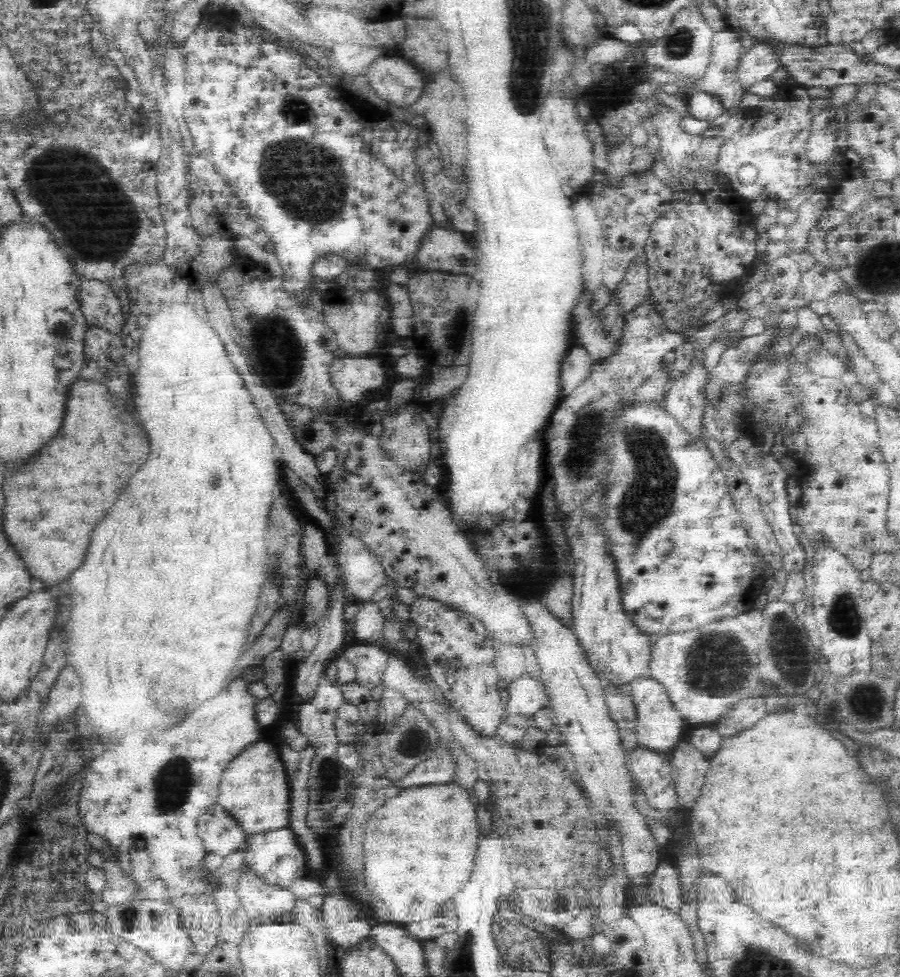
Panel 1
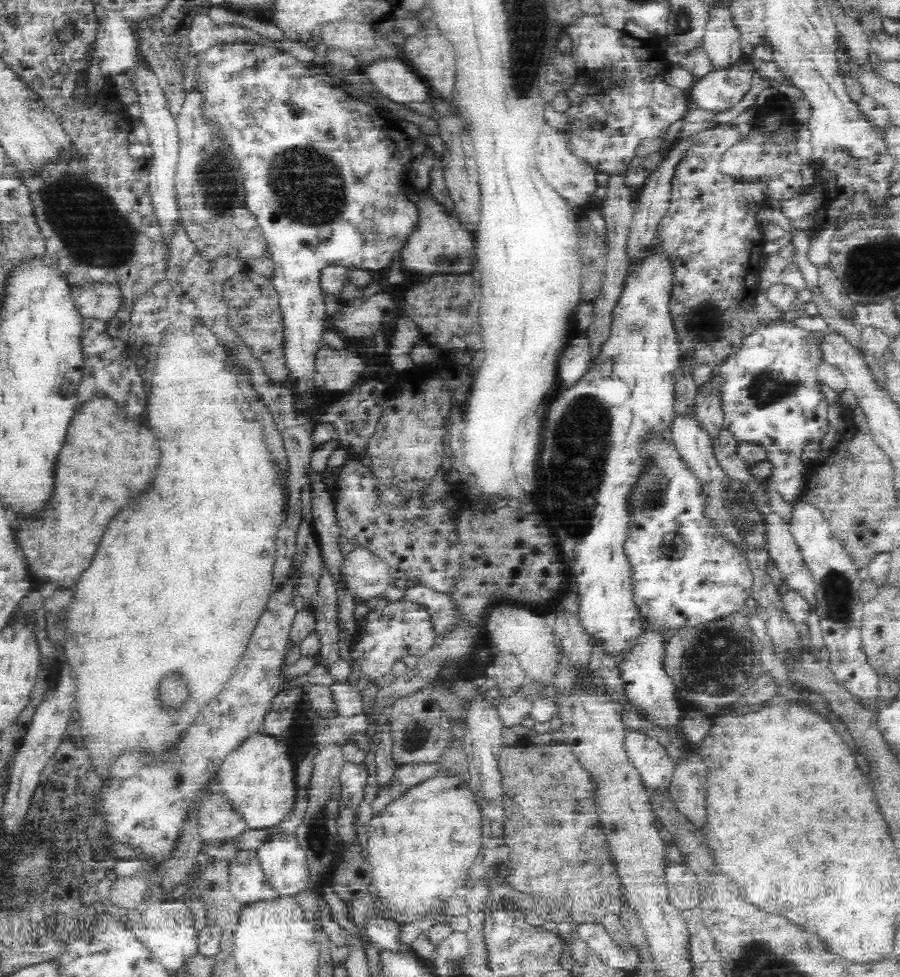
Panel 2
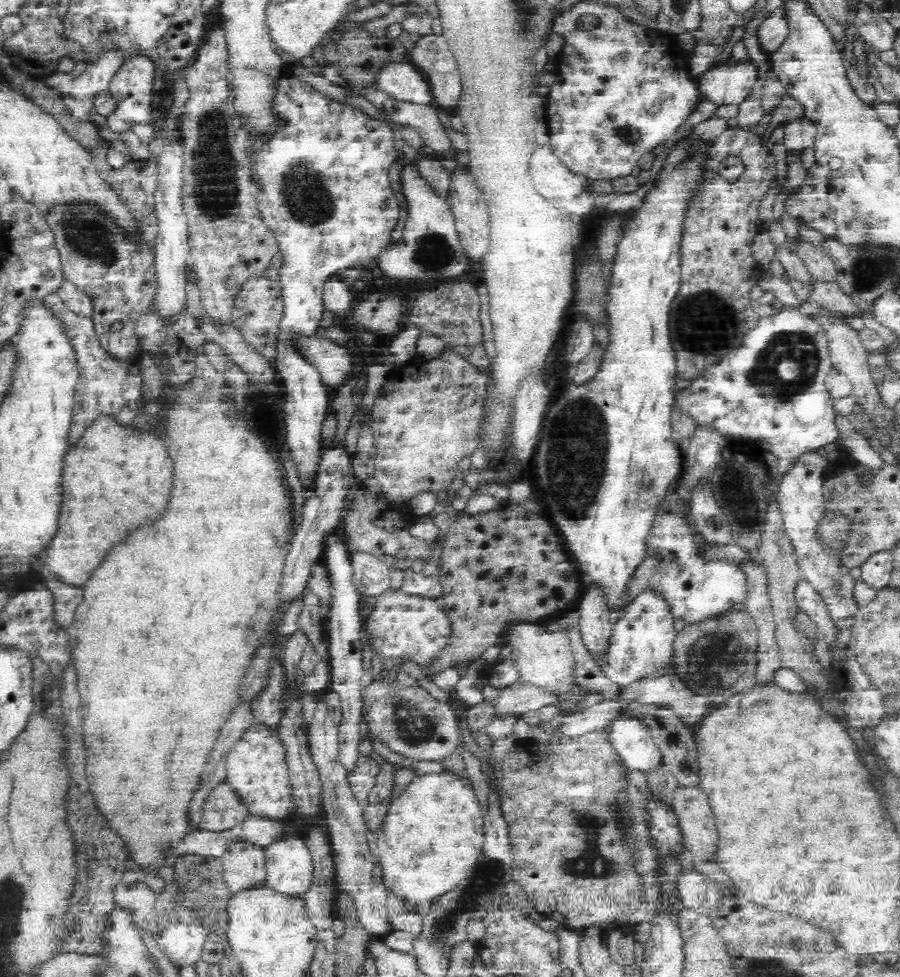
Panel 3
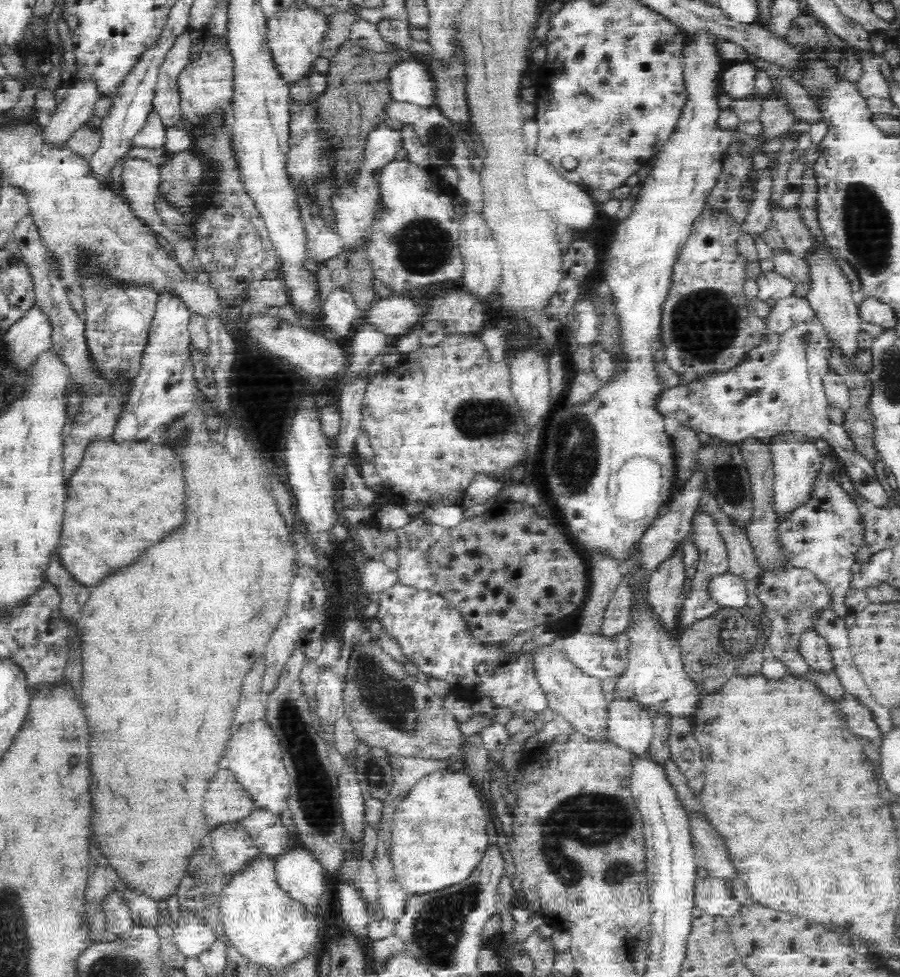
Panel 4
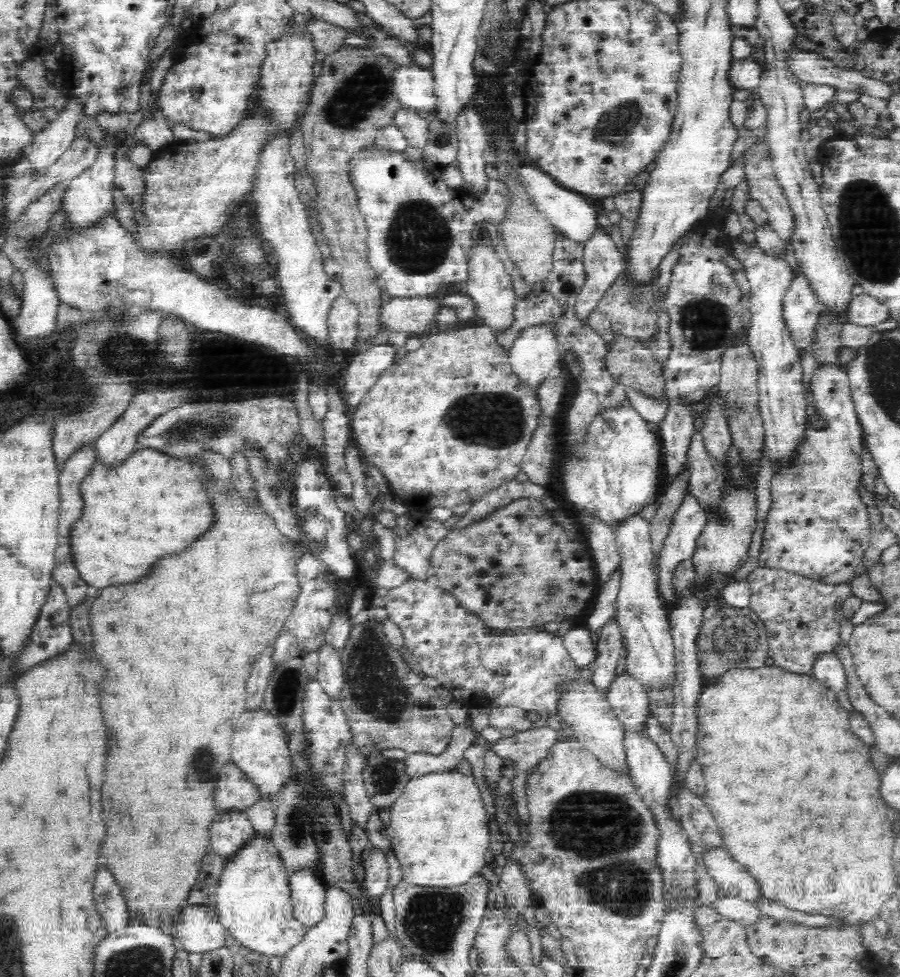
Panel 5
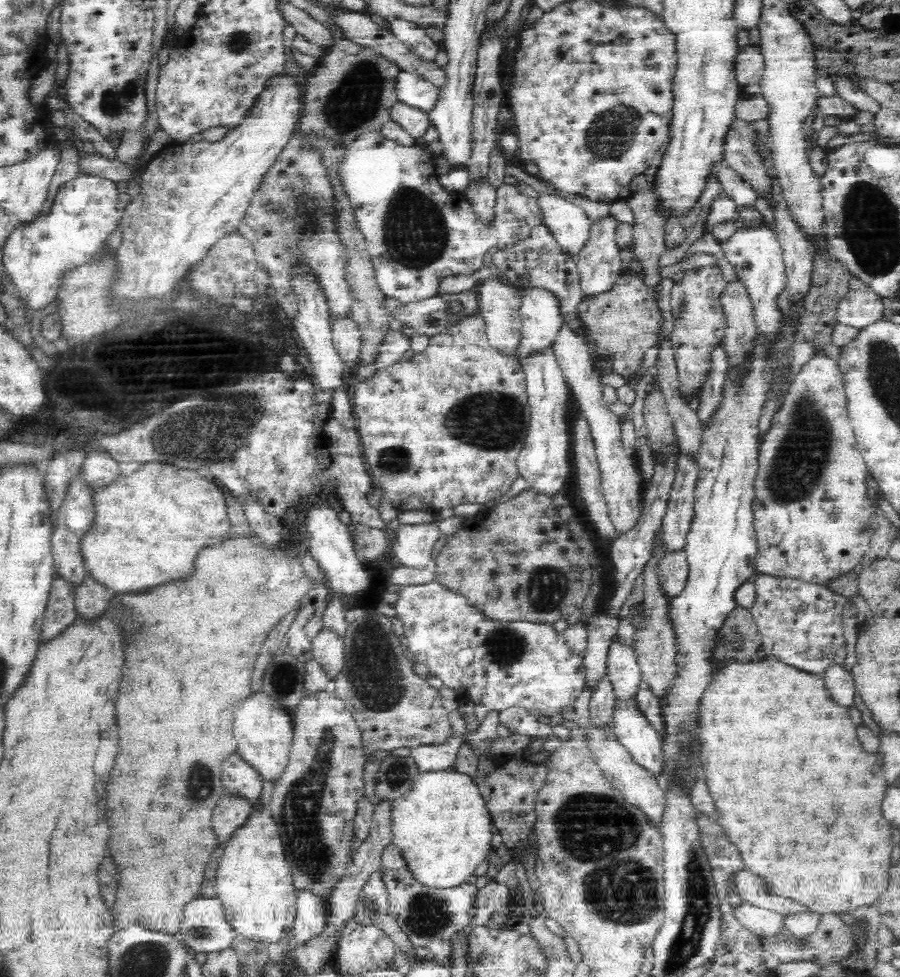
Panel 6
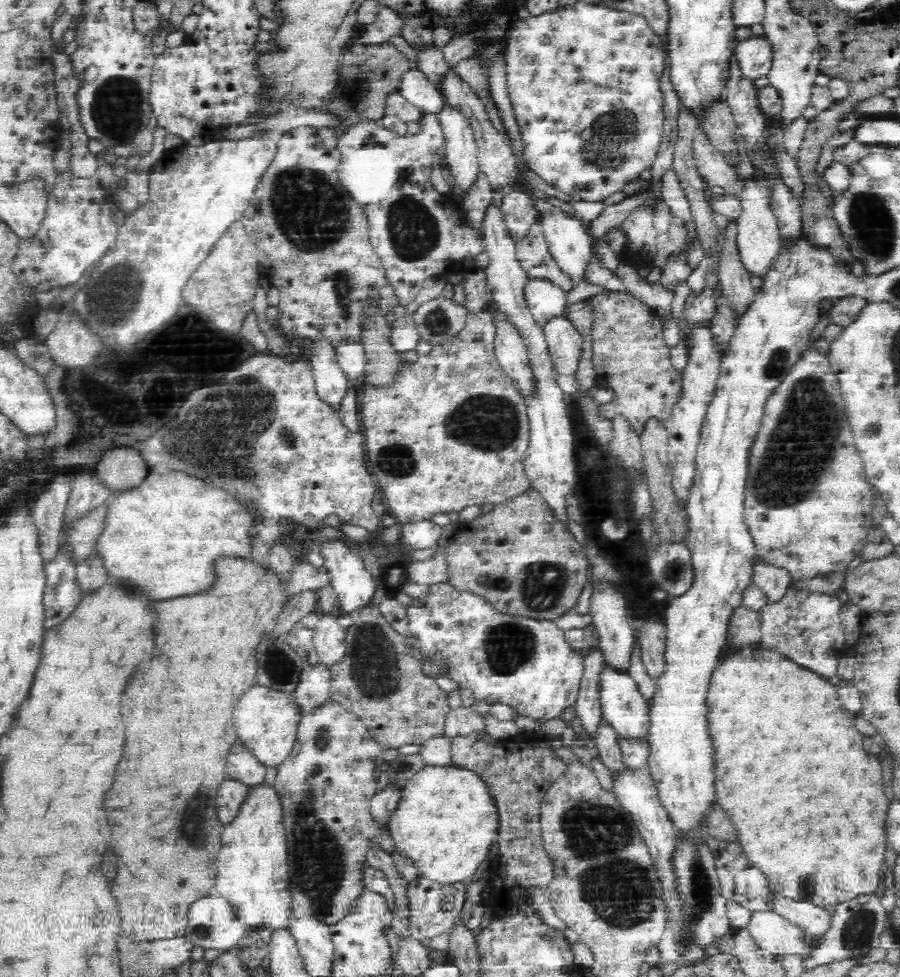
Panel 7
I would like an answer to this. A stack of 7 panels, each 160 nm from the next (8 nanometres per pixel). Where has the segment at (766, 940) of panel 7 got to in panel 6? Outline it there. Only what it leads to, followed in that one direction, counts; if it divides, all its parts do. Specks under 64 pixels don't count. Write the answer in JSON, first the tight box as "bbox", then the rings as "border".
{"bbox":[733,903,784,938],"border":[[[748,903],[733,905],[734,916],[739,923],[759,938],[772,936],[780,927],[784,927],[782,915],[777,912],[752,906]]]}

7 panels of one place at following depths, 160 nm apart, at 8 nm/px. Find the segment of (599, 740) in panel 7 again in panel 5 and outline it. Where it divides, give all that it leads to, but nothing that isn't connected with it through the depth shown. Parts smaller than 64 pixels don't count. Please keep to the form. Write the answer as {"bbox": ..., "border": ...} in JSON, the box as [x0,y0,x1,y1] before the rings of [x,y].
{"bbox":[592,615,623,695],"border":[[[612,615],[596,632],[597,660],[592,672],[592,682],[604,695],[616,676],[617,663],[622,656],[623,634]]]}

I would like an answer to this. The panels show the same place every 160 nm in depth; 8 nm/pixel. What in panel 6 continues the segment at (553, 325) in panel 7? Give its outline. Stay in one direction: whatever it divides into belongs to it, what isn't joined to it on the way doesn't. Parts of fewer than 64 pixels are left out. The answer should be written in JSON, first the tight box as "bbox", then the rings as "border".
{"bbox":[551,324,642,536],"border":[[[563,324],[551,349],[562,369],[564,380],[567,382],[572,396],[576,398],[580,412],[588,419],[600,473],[602,473],[601,487],[609,518],[618,535],[625,536],[628,532],[634,531],[634,528],[638,525],[641,516],[642,492],[638,491],[640,490],[639,479],[635,478],[635,461],[622,446],[620,418],[604,402],[599,385],[599,373],[596,371],[594,363],[592,363],[592,358],[588,354],[583,339]]]}

